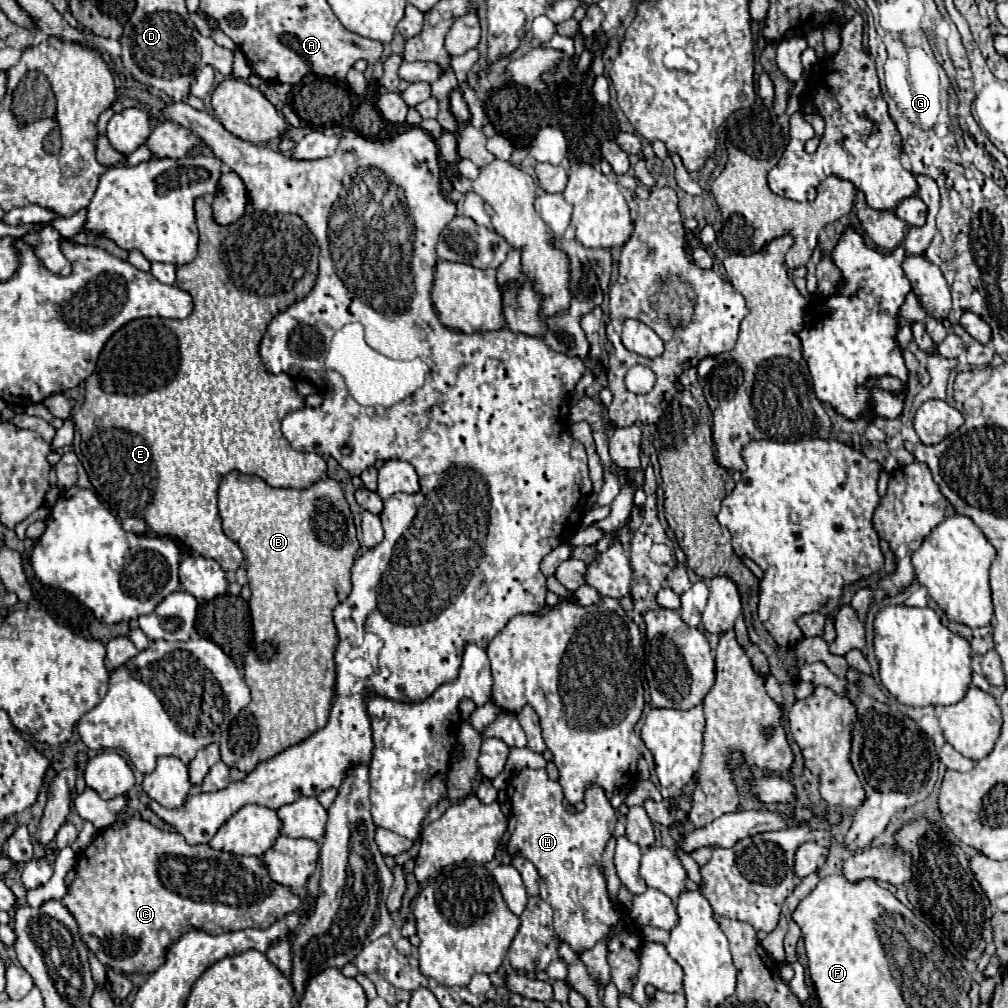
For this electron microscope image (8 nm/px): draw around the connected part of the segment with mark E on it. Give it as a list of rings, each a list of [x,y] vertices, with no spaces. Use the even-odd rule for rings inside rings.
[[[204,198],[196,200],[194,210],[196,210],[196,224],[198,224],[198,232],[200,232],[198,256],[192,262],[176,268],[176,280],[182,280],[178,284],[180,290],[186,290],[194,300],[192,314],[186,316],[184,320],[166,320],[166,324],[164,324],[164,320],[152,320],[152,318],[142,320],[140,318],[140,320],[132,320],[132,322],[124,324],[118,332],[114,332],[100,352],[94,374],[86,380],[84,404],[74,408],[72,422],[78,426],[78,430],[82,434],[80,450],[82,450],[82,462],[84,462],[86,474],[88,474],[96,494],[100,496],[100,500],[106,502],[112,512],[116,512],[118,520],[124,520],[130,516],[142,518],[142,520],[146,520],[146,524],[152,532],[156,532],[160,536],[178,538],[186,546],[190,546],[194,552],[216,560],[226,572],[236,572],[242,566],[244,556],[242,556],[238,544],[232,542],[230,538],[226,538],[226,534],[222,532],[222,524],[220,524],[220,516],[218,516],[218,508],[216,508],[216,492],[218,492],[220,478],[232,470],[238,470],[242,474],[262,476],[262,480],[274,488],[308,488],[316,480],[320,480],[320,476],[326,472],[326,462],[322,456],[296,452],[296,450],[292,450],[288,440],[282,436],[280,420],[288,412],[304,408],[304,396],[298,394],[296,384],[290,376],[284,376],[284,374],[276,376],[276,374],[266,372],[264,364],[260,360],[260,354],[258,354],[258,344],[262,340],[262,334],[264,334],[270,318],[276,316],[278,312],[286,310],[292,302],[304,298],[312,290],[314,280],[318,276],[318,244],[316,244],[316,238],[312,236],[312,232],[302,222],[302,218],[294,216],[294,214],[276,216],[276,214],[268,214],[268,212],[250,212],[250,214],[244,214],[240,220],[232,222],[230,226],[220,226],[214,222],[212,208]]]

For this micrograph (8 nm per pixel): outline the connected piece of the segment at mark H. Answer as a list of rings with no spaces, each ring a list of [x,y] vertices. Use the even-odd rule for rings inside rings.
[[[544,768],[520,770],[508,782],[506,792],[512,794],[512,814],[516,818],[516,830],[506,844],[508,856],[522,856],[536,866],[541,882],[539,896],[554,908],[556,936],[576,952],[592,948],[624,916],[608,900],[600,864],[604,846],[616,826],[614,808],[604,796],[604,790],[598,784],[590,784],[584,794],[584,810],[568,812],[560,784],[548,780]]]

